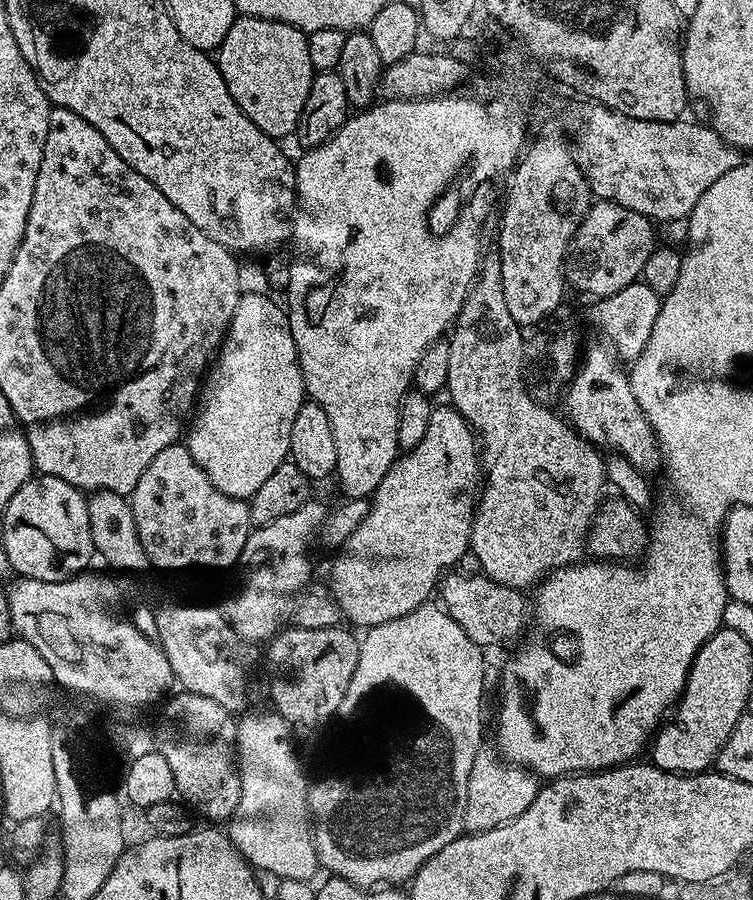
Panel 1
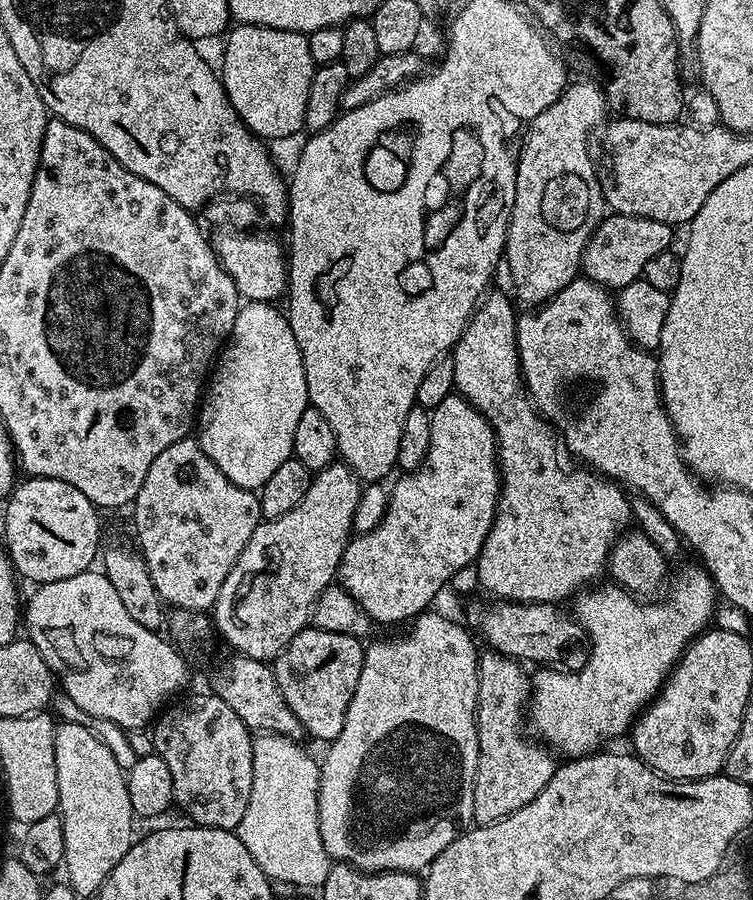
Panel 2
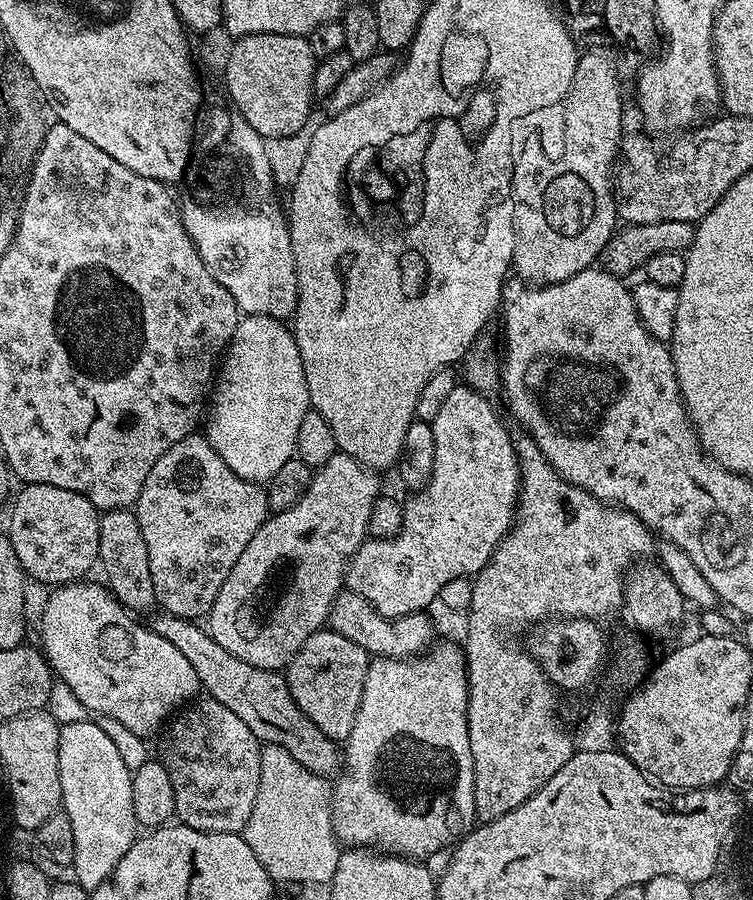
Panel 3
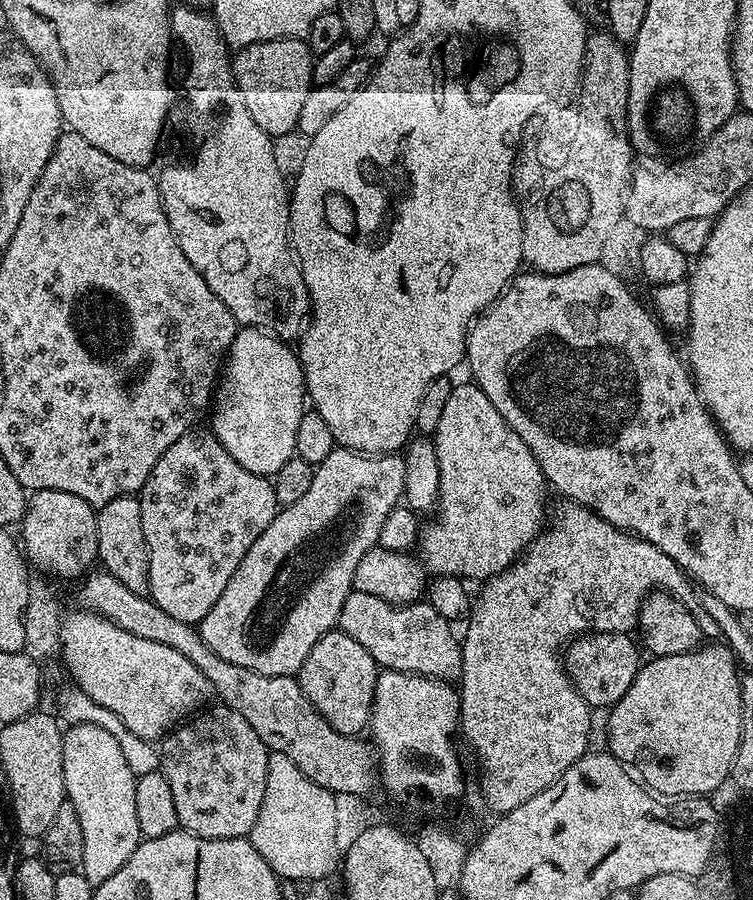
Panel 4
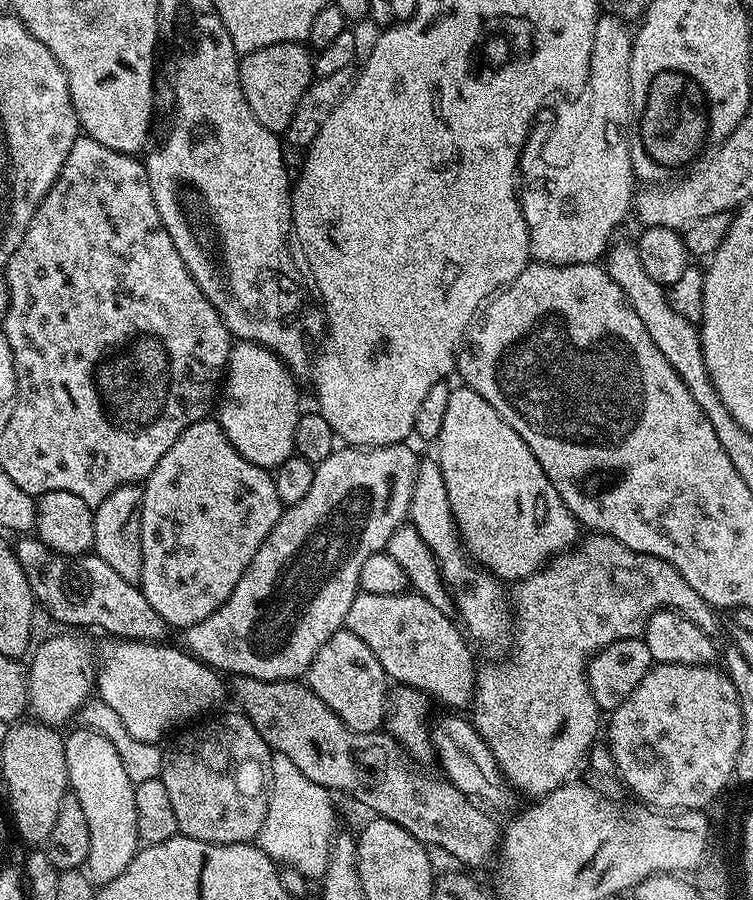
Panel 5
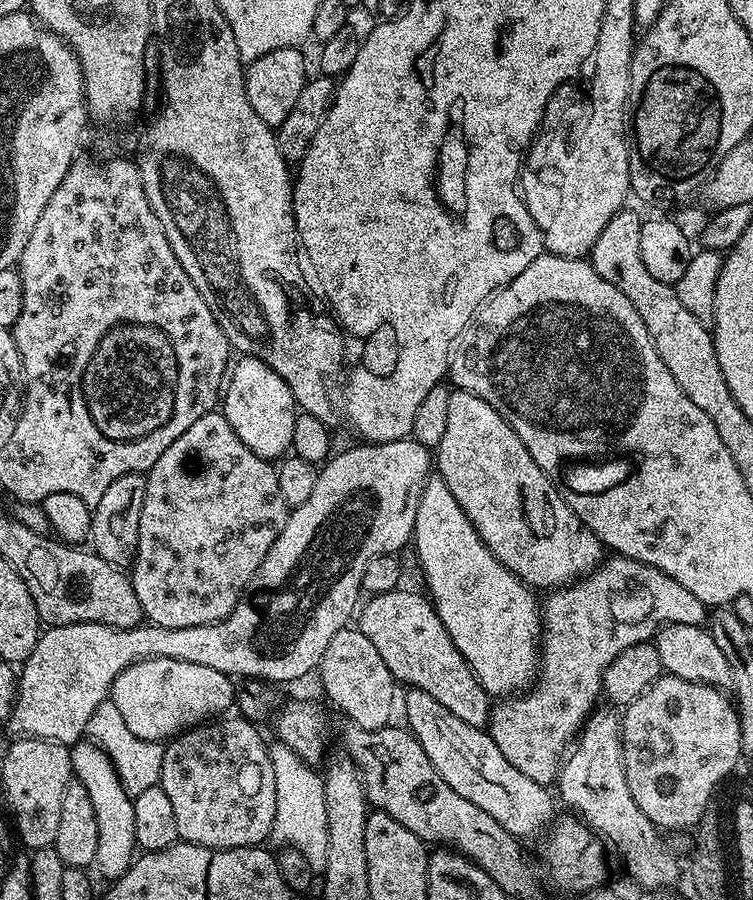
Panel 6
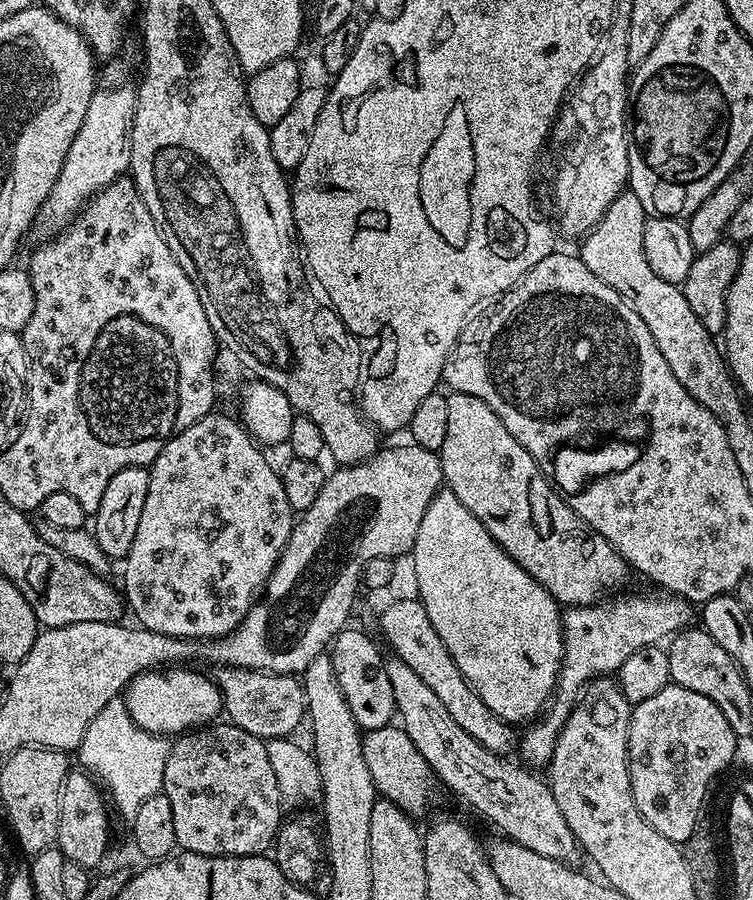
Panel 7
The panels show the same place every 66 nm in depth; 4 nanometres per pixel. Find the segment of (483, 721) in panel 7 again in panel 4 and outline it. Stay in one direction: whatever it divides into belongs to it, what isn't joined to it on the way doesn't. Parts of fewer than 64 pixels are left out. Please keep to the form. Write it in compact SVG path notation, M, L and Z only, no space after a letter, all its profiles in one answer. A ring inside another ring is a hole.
M353 590L342 602L342 614L340 615L339 631L345 632L362 650L367 650L370 658L381 669L390 672L412 672L415 676L432 676L435 680L447 680L456 682L460 679L460 667L462 666L462 654L460 653L461 641L452 633L453 625L449 620L429 602L417 602L414 604L391 604L382 602L382 598L374 598L374 594L362 594Z

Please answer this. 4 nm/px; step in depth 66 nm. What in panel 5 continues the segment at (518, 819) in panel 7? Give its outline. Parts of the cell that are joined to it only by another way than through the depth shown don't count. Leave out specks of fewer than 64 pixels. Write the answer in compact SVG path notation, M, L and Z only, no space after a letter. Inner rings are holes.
M444 714L437 721L431 723L429 729L429 739L431 747L440 760L443 775L451 781L456 788L462 790L469 796L482 801L491 809L506 810L512 808L518 801L517 793L512 785L508 783L501 774L500 767L494 761L494 756L490 753L490 748L486 745L471 724L469 719L458 717L458 714Z

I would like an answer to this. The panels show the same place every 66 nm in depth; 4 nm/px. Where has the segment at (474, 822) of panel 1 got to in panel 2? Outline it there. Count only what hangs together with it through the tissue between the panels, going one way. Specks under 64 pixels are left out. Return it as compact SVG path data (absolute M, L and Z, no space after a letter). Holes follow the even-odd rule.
M484 650L479 653L480 669L478 670L478 702L476 703L476 725L478 726L478 766L476 767L476 777L474 778L474 814L473 821L477 825L496 824L502 818L506 818L510 814L514 814L514 810L522 810L522 806L526 806L539 794L546 786L546 782L550 782L550 778L555 774L558 767L558 760L555 755L543 743L537 742L535 739L527 740L524 737L524 728L526 732L526 709L530 704L530 693L533 691L532 681L529 673L524 673L519 663L513 660L511 656L504 656L500 652L493 650Z

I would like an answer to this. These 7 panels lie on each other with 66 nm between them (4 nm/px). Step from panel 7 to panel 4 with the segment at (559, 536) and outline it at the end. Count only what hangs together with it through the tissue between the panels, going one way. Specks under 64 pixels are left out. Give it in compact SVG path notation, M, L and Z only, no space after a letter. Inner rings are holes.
M474 382L467 383L457 383L453 387L450 399L446 401L446 406L442 409L442 418L434 433L438 450L438 470L440 471L440 498L438 511L435 513L436 521L428 529L425 527L419 533L418 549L420 548L420 560L424 563L425 570L432 572L433 577L459 577L468 582L471 582L470 580L483 582L490 579L491 576L497 576L498 573L506 571L521 552L539 535L544 524L544 521L542 522L542 504L546 481L534 454L530 454L530 446L526 446L526 442L522 442L522 438L518 438L518 434L514 434L514 430L506 422L506 418L502 418L502 414L498 414L498 410L494 410L494 402L490 402L490 398L486 398L486 394L482 394L480 387Z

